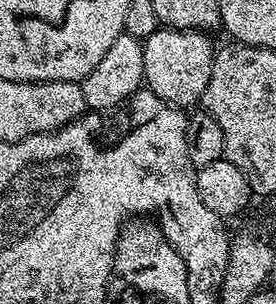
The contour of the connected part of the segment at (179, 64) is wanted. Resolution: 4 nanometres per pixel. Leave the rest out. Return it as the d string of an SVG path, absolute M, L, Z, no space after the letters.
M158 28L154 33L143 39L144 51L142 52L142 64L144 65L144 86L152 90L154 96L164 102L172 103L177 108L192 108L203 99L206 92L206 84L210 84L210 72L212 71L212 55L214 45L207 33L198 30L169 30Z

